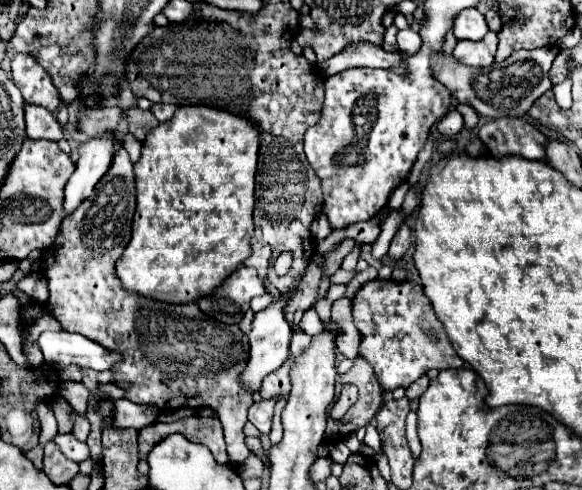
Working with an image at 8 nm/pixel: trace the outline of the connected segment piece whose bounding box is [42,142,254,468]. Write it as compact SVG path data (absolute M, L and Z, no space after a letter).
M116 142L114 158L110 170L100 178L94 188L94 194L80 204L80 208L62 222L62 228L42 256L42 272L48 278L50 298L48 312L62 324L62 328L70 328L72 332L84 334L110 350L120 350L124 354L124 362L114 366L114 380L126 390L126 398L136 404L158 404L160 408L180 408L180 406L196 406L196 408L212 408L222 422L228 460L230 466L238 468L248 456L250 450L244 442L242 428L246 424L246 412L252 406L252 394L240 384L240 376L248 362L250 342L248 336L238 326L226 326L208 318L200 312L198 304L188 306L168 306L160 302L152 302L140 298L138 294L128 294L122 290L120 280L114 272L114 262L122 256L126 244L130 242L132 216L136 208L136 188L134 188L134 168L128 152L120 142Z

